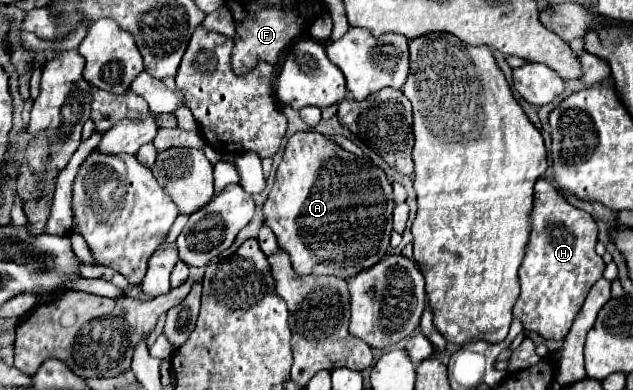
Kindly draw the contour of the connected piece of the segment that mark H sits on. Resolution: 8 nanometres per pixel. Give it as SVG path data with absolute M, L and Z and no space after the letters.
M539 179L535 183L535 203L533 203L533 211L531 211L531 235L529 235L529 243L527 243L527 253L519 267L521 293L513 307L513 315L523 321L523 327L527 331L535 331L543 339L563 341L563 337L569 333L591 285L603 277L605 263L595 253L595 245L597 245L595 219L587 211L581 211L581 209L569 205L565 201L565 197L549 181Z

